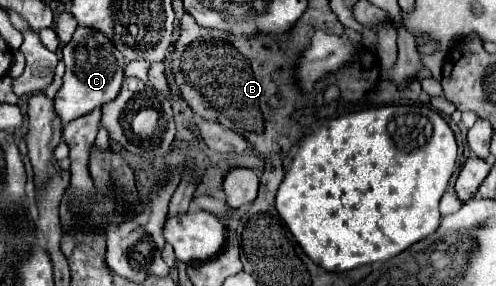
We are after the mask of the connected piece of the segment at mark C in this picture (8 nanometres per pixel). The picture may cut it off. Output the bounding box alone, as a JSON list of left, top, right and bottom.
[54,26,124,122]

